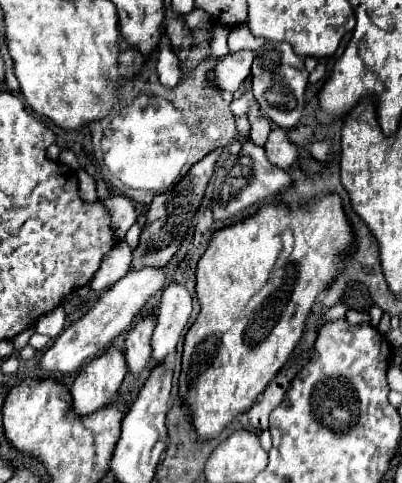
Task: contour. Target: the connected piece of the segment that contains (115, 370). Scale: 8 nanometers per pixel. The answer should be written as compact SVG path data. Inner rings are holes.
M111 346L101 358L89 362L71 386L73 408L77 414L91 414L113 402L125 374L127 362L119 346Z

